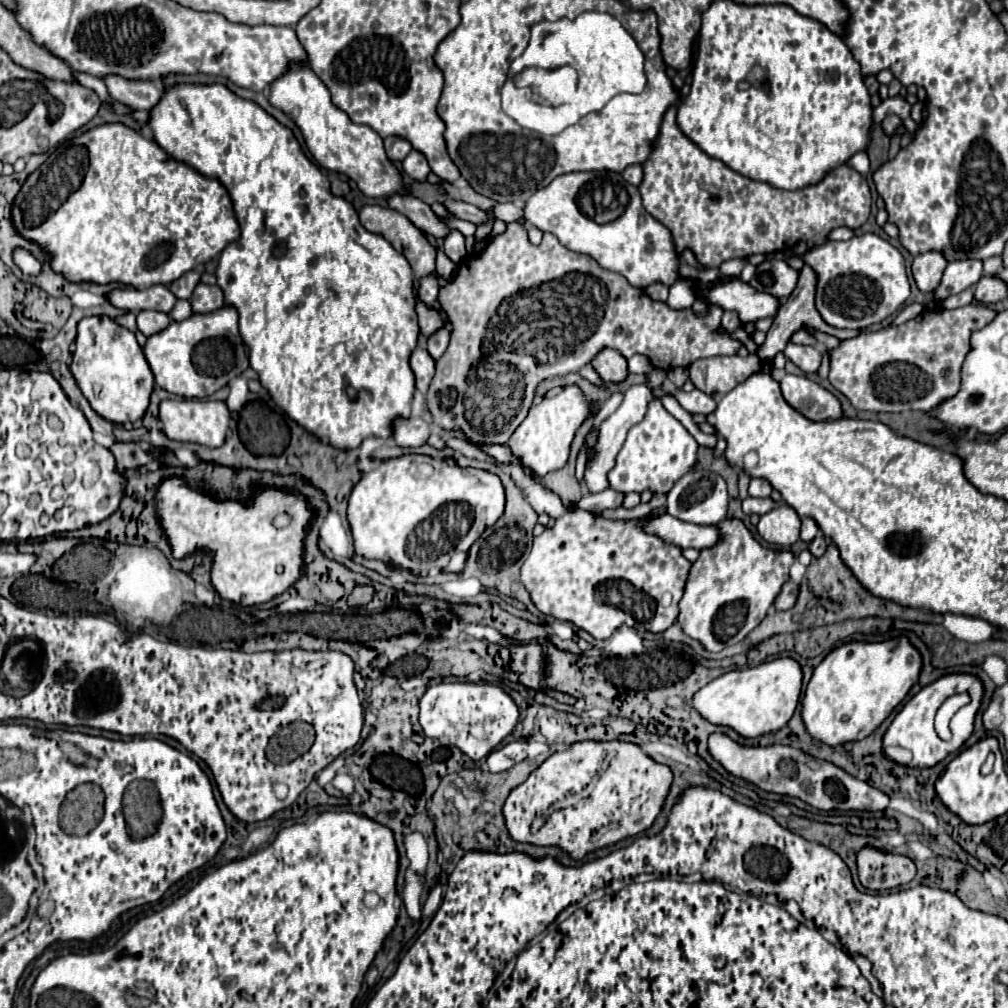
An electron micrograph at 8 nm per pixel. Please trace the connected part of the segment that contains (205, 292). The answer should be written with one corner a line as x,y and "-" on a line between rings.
199,283
189,301
191,301
193,313
211,313
223,307
223,291
217,285

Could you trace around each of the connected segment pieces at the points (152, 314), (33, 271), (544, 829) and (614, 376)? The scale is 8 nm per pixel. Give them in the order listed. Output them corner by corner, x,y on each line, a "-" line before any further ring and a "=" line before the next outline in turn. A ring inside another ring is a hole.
149,309
149,311
139,311
139,313
137,313
137,327
139,327
139,331
143,331
147,337
163,331
169,323
171,323
169,315
167,315
167,313
161,313
161,311
=
15,247
13,249
13,263
25,273
25,275
41,275
43,271
43,259
33,255
25,247
=
619,739
607,741
607,743
603,743
603,741
573,743
573,745
569,745
567,749
557,751
557,753
553,753
551,757
547,757
547,759
527,777
527,781
523,781
517,789
513,789
513,791
509,793
509,797
507,797
507,801
505,801
505,805
503,805
503,817
505,817
507,831
509,831
509,835
511,835
515,841
519,841
519,843
531,843
531,845
537,845
537,847
555,845
555,847
563,849
571,859
579,861
579,859
583,859
583,857
585,857
587,853
591,853
591,851
609,847
609,845
619,843
619,841
623,841
623,839
627,839
627,837
635,837
635,835
647,831
647,829
655,823
655,819
659,817
661,807
665,805
665,797
667,797
667,793
669,793
669,789
671,789
671,783
673,783
673,771
671,771
667,765
661,765
661,763
653,761
653,759
651,759
639,745
635,745
635,743
619,741
-
535,817
541,817
543,823
541,823
541,827
539,827
537,831
533,831
533,829
529,831
529,827
535,827
=
603,349
593,359
593,367
601,375
601,379
609,381
609,383
621,383
629,375
627,359
623,355
619,355
619,351
615,351
615,349

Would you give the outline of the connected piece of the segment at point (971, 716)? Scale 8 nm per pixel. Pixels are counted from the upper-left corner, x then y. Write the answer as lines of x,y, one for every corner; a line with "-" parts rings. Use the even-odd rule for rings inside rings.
959,673
959,675
943,675
939,677
935,683
923,687
915,697
911,697
905,707
897,713
897,717
893,719
891,727
887,729
885,737
883,737
883,745
889,747
889,745
897,745
897,747
905,747
913,753
913,759
911,759
911,767
933,767
937,765
939,761
943,761
947,755
955,753
967,739
969,735
973,733
973,723
975,723
975,715
981,707
981,701
983,701
983,695
985,695
985,689
983,689
983,683
977,675
971,675
971,673
-
959,693
969,693
971,697
971,703
965,705
955,717
953,717
953,737
949,741
943,741
937,733
935,733
935,715
939,711
939,707
943,705
943,701
951,695
959,695

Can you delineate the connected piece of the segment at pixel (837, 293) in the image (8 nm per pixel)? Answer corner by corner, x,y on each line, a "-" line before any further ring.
873,233
855,235
849,241
829,241
805,251
801,259
817,271
817,309
831,327
867,329
897,313
911,295
903,255

